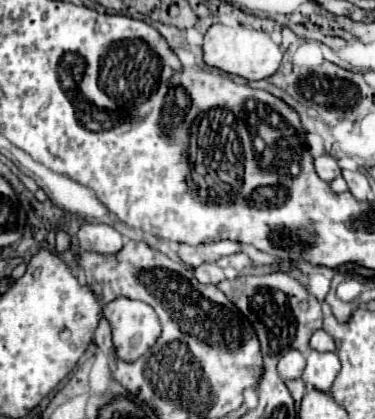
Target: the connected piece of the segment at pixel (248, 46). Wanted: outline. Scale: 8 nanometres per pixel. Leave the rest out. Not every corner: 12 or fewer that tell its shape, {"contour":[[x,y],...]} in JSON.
{"contour":[[216,23],[204,63],[248,81],[274,75],[282,59],[264,31]]}

